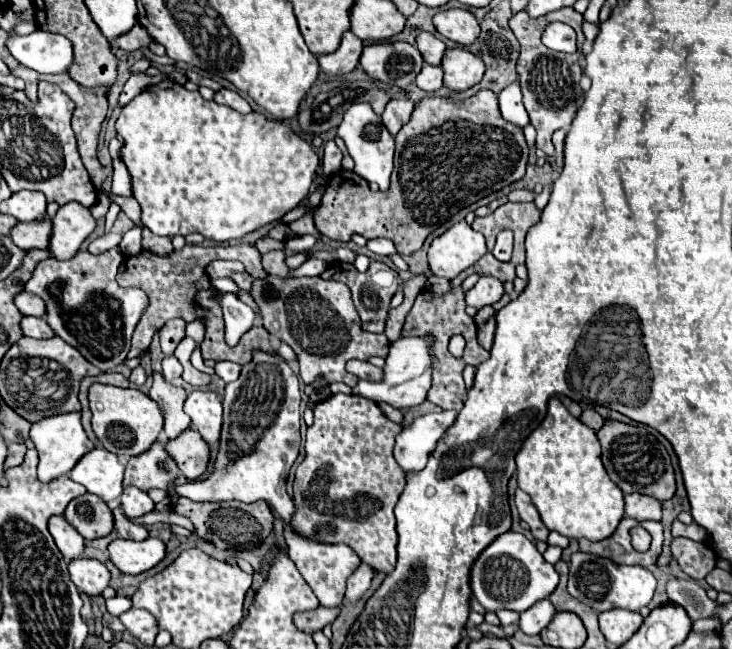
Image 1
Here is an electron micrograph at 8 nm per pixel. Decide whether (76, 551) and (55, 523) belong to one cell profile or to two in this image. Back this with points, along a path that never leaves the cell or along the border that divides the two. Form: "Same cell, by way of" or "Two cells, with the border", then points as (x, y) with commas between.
Same cell, by way of (62, 540)

